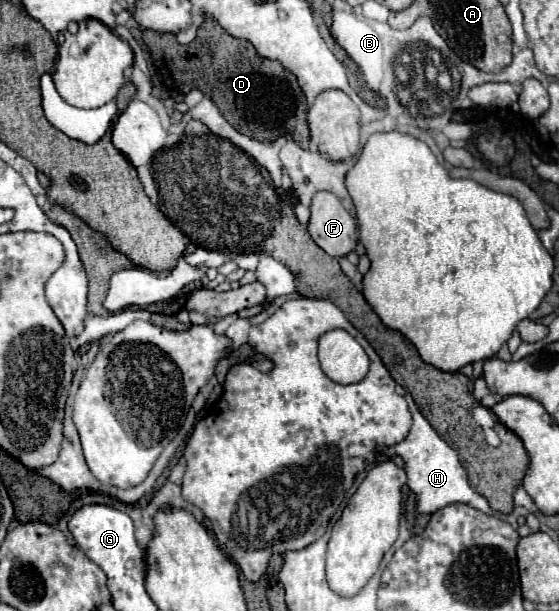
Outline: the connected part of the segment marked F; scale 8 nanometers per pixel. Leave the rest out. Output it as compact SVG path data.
M320 191L312 197L308 233L330 257L344 257L356 247L356 221L334 193Z

